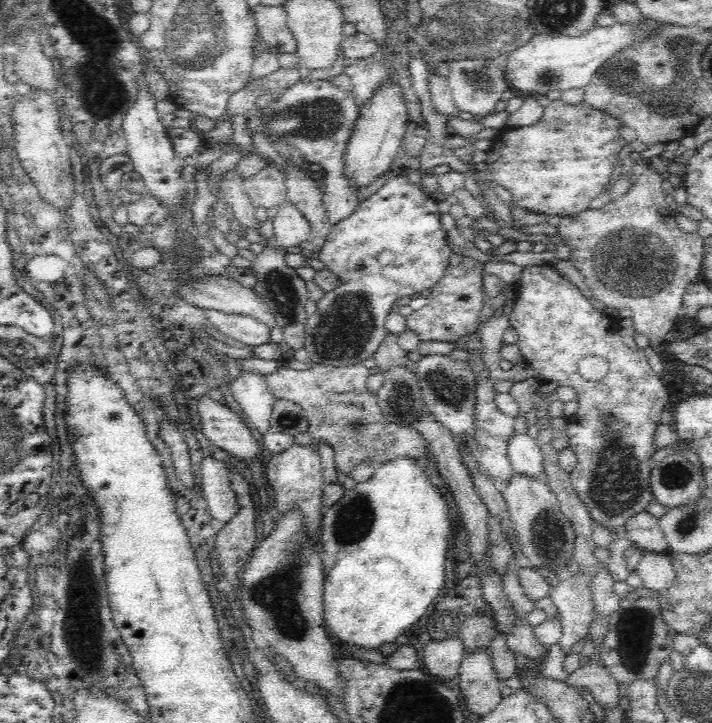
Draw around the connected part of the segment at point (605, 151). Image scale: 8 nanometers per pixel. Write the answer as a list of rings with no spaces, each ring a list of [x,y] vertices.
[[[558,99],[543,106],[540,120],[530,126],[506,127],[492,139],[492,146],[486,151],[485,172],[494,184],[512,193],[514,201],[522,208],[548,214],[548,216],[576,216],[590,208],[590,202],[598,198],[612,180],[616,164],[620,162],[620,152],[627,144],[621,128],[625,125],[614,115],[604,112],[583,100],[578,104],[568,104]]]

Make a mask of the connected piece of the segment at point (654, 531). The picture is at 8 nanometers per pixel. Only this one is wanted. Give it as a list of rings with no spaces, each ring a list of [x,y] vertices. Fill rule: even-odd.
[[[646,512],[636,514],[626,521],[622,533],[638,549],[647,552],[667,552],[669,549],[660,531],[659,520]]]

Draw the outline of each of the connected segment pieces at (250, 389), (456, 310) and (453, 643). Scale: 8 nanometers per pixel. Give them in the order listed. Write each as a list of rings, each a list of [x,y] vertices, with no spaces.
[[[257,373],[244,375],[231,381],[233,399],[242,408],[242,420],[248,428],[256,428],[266,436],[271,432],[270,418],[276,399],[268,390],[265,376]]]
[[[452,253],[444,277],[431,288],[428,304],[420,310],[412,311],[406,317],[406,327],[414,329],[420,340],[432,342],[458,342],[466,334],[476,331],[480,323],[480,314],[484,308],[484,272],[483,265],[473,257]]]
[[[459,638],[430,642],[424,650],[424,668],[422,669],[440,681],[450,682],[459,675],[464,656],[464,645]]]

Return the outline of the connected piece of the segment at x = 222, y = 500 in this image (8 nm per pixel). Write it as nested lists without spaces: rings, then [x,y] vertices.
[[[210,454],[200,464],[201,490],[204,490],[207,511],[214,520],[226,524],[238,510],[238,505],[229,481],[229,468]]]

